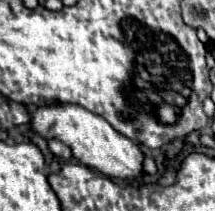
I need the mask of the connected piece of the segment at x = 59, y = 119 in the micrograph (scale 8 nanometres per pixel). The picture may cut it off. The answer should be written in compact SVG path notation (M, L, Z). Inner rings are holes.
M50 104L50 106L38 106L34 112L30 112L30 128L44 136L46 140L56 138L60 142L64 142L70 150L72 156L88 166L94 168L106 176L114 176L114 178L136 178L142 174L142 152L140 148L124 138L122 134L118 134L104 118L100 118L98 114L92 114L90 110L76 106L76 104Z

